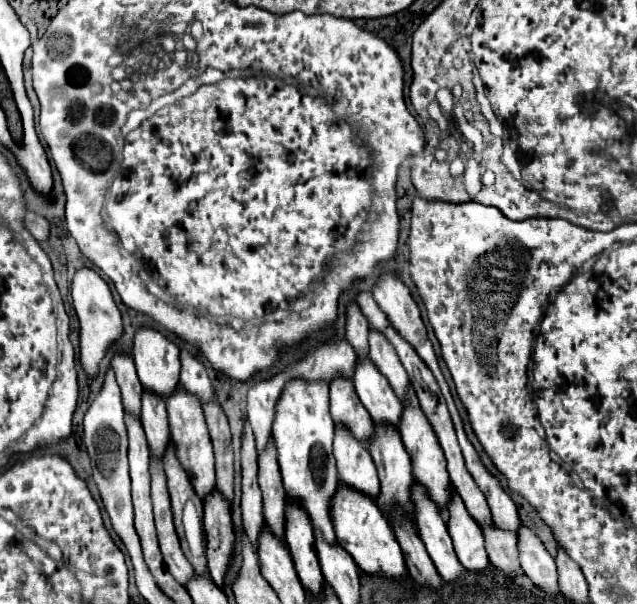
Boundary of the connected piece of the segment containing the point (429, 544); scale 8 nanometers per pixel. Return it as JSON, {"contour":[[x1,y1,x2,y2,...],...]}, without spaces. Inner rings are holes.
{"contour":[[415,483,411,491,413,491,415,509,417,509,419,537,425,543,427,553,429,553,433,565,437,567,437,573,441,575,441,579,445,583,455,583,463,575,465,567,459,563,459,559,453,551,453,543,447,533,447,525,441,519,439,509,431,503,431,499,421,495,423,487,419,487,419,483]]}

